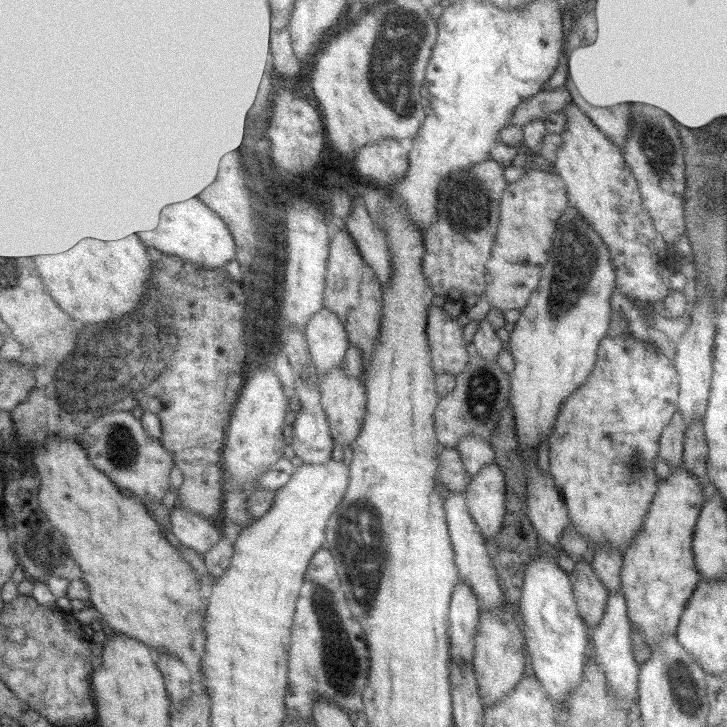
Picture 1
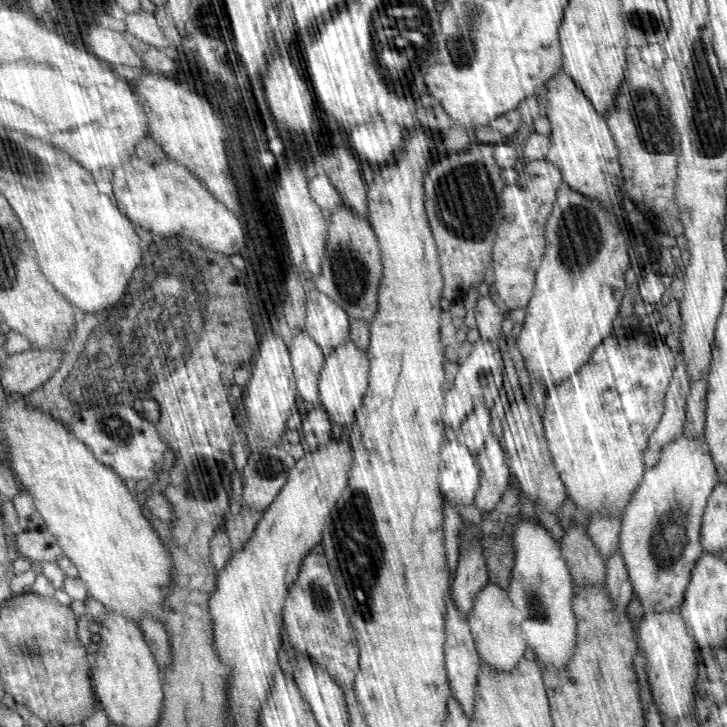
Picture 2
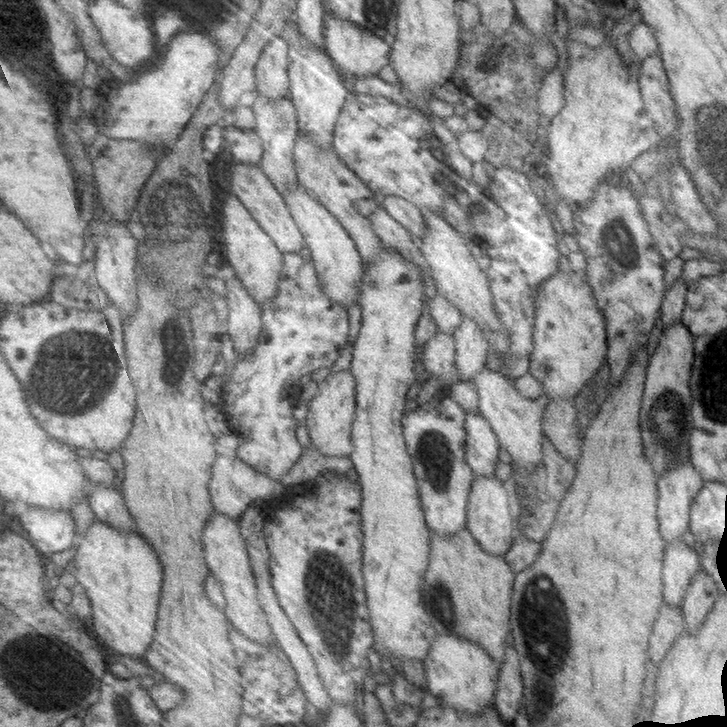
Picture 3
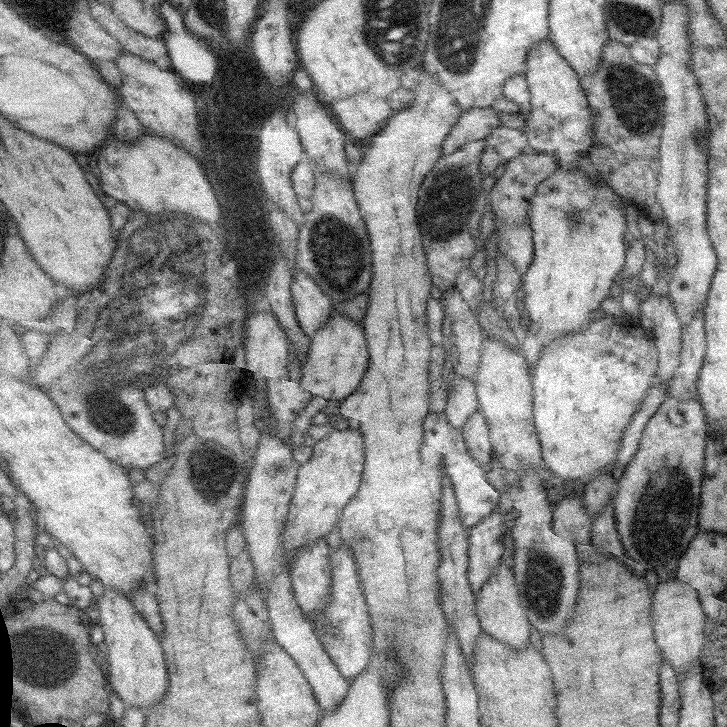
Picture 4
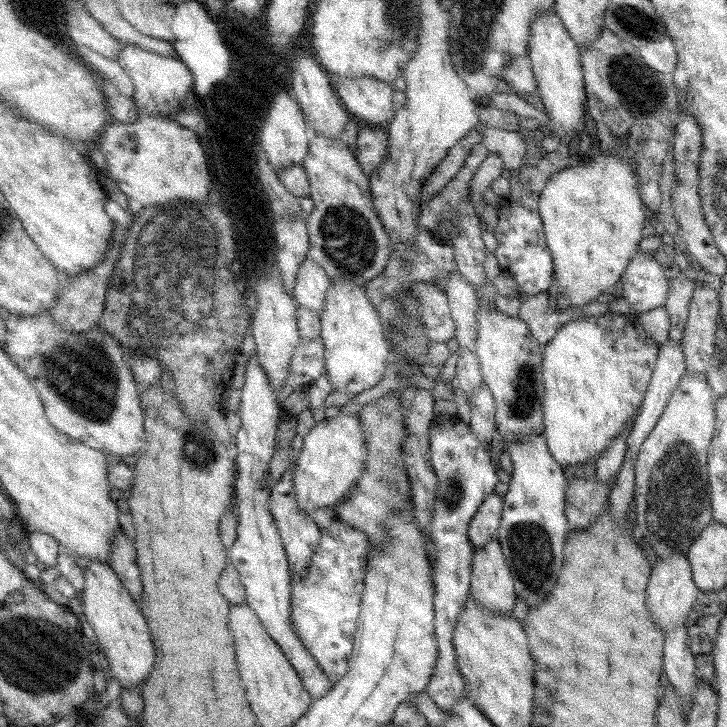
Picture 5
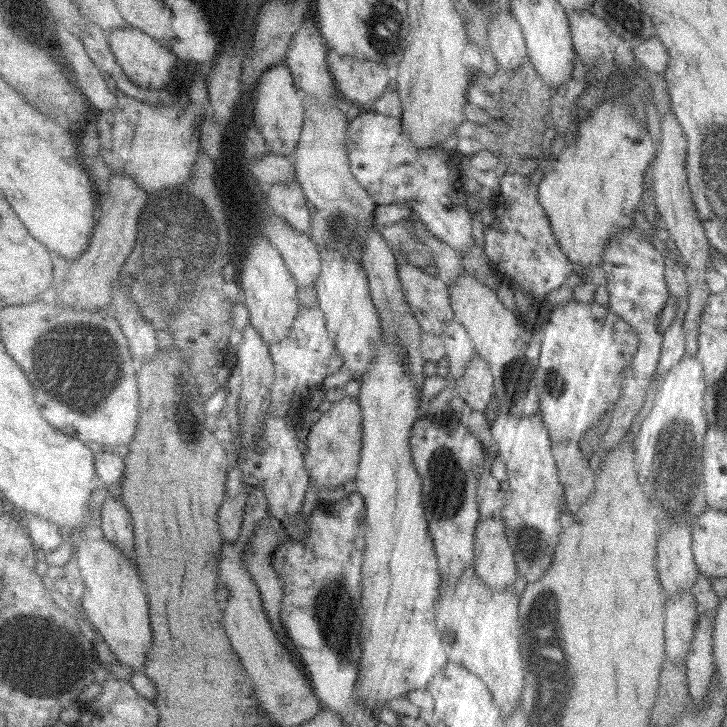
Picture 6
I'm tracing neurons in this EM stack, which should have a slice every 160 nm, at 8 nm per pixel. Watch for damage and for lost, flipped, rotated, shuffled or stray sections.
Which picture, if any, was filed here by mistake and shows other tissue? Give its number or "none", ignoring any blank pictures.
none

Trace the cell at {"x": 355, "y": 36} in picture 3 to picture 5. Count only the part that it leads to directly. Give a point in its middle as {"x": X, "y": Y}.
{"x": 370, "y": 101}

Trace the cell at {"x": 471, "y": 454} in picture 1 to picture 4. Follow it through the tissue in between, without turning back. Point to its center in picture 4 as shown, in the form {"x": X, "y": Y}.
{"x": 462, "y": 403}

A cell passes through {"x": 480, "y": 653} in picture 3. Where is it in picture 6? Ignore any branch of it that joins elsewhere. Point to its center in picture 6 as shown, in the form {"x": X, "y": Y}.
{"x": 464, "y": 705}

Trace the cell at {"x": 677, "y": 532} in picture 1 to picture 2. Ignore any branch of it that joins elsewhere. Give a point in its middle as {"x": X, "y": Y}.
{"x": 659, "y": 535}

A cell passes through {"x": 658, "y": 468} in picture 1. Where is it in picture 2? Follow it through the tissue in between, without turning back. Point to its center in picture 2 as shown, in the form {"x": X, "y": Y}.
{"x": 673, "y": 419}

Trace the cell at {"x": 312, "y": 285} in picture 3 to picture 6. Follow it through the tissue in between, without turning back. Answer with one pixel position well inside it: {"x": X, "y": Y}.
{"x": 307, "y": 357}

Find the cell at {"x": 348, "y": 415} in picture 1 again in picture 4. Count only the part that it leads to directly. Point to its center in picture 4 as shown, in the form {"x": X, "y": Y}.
{"x": 337, "y": 365}

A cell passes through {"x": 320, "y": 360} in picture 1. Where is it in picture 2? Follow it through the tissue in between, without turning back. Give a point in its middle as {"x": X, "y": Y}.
{"x": 328, "y": 323}

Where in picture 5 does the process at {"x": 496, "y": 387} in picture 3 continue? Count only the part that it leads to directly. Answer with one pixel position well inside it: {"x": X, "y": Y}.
{"x": 533, "y": 527}

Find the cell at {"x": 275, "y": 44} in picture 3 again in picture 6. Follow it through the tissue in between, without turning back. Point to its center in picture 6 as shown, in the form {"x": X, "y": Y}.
{"x": 282, "y": 106}

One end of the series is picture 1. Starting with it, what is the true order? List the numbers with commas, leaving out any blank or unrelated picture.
1, 2, 4, 5, 6, 3

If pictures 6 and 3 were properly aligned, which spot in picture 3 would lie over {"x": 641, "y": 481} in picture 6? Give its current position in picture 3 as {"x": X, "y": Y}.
{"x": 637, "y": 467}

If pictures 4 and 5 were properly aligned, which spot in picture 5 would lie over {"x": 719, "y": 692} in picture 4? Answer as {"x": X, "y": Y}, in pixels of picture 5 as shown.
{"x": 709, "y": 688}

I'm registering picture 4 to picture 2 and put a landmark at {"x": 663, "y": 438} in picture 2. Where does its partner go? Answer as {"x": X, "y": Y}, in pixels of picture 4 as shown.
{"x": 653, "y": 434}

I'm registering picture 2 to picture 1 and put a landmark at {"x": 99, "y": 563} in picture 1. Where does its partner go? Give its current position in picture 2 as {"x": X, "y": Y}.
{"x": 99, "y": 563}

